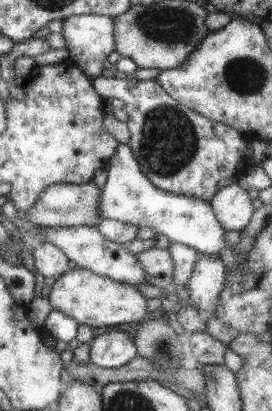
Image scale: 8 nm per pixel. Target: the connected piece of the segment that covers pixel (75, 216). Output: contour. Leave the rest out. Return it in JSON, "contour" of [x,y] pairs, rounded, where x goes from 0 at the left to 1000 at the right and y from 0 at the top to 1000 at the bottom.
{"contour":[[[338,440],[290,448],[195,445],[162,455],[118,504],[107,504],[88,521],[103,543],[140,552],[346,552],[375,535],[357,521],[368,462]]]}

